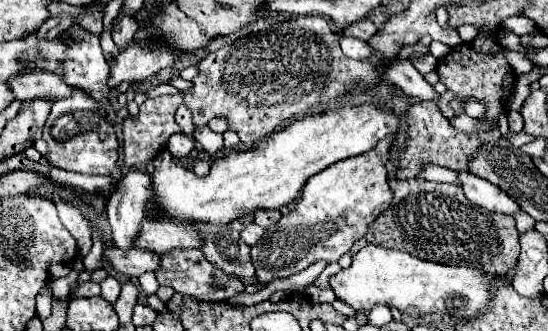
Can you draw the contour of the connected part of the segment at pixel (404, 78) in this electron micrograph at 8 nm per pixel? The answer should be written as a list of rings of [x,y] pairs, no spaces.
[[[397,59],[385,65],[383,69],[385,79],[391,79],[393,85],[401,87],[405,95],[415,95],[425,101],[433,101],[439,97],[439,93],[423,79],[423,75],[411,65],[409,59]]]

